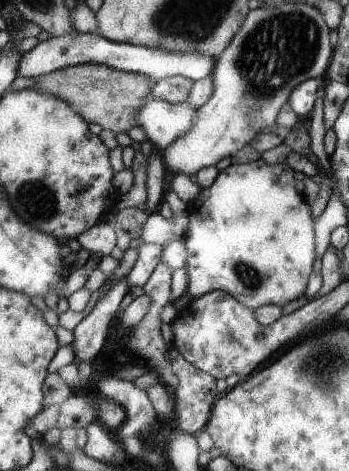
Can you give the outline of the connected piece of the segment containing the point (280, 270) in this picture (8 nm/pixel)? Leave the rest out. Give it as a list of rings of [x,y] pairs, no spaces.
[[[262,159],[247,164],[231,164],[219,171],[211,187],[201,189],[199,195],[190,201],[190,223],[184,239],[188,276],[185,293],[190,300],[223,291],[244,307],[257,311],[269,303],[283,307],[305,295],[305,285],[315,263],[315,235],[309,205],[303,195],[297,193],[291,169],[286,163],[270,165]]]

